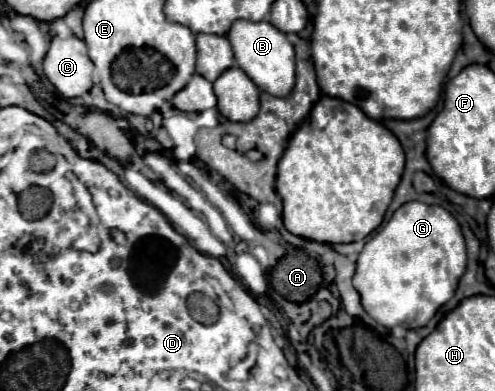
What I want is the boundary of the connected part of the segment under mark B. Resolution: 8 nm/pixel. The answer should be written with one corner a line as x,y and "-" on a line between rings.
236,20
226,34
226,38
232,44
234,58
246,74
250,74
250,80
264,92
272,96
286,96
294,88
296,67
295,50
286,38
284,32
274,28
270,22
250,22
250,20

